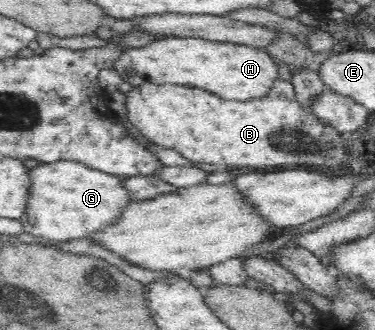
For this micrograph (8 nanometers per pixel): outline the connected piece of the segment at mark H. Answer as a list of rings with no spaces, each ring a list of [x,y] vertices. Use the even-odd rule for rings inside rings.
[[[166,36],[140,48],[130,47],[119,56],[115,69],[133,86],[144,82],[176,82],[209,91],[226,101],[264,100],[280,81],[278,64],[267,49],[204,38]]]

